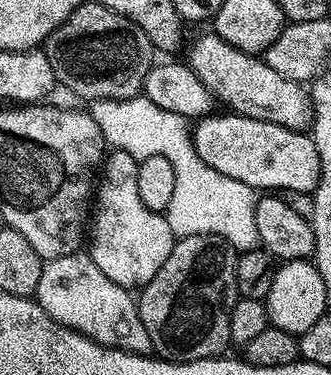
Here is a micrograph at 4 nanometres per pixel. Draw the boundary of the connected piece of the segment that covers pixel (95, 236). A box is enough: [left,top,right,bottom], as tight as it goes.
[90,149,174,291]

